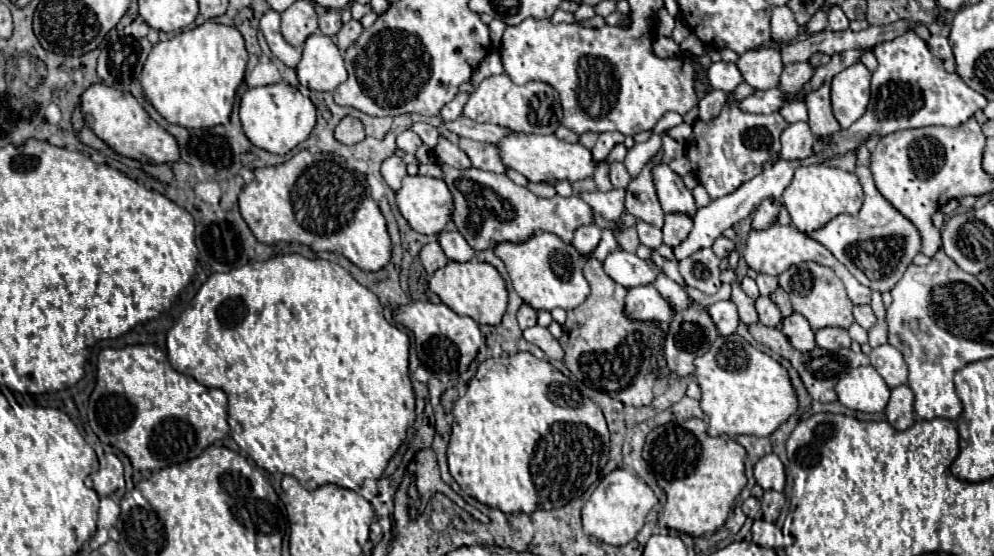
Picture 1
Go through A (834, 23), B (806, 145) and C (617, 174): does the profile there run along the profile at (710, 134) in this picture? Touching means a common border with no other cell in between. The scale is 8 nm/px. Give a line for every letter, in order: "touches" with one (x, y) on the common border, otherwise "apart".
A: apart
B: touches (780, 137)
C: apart

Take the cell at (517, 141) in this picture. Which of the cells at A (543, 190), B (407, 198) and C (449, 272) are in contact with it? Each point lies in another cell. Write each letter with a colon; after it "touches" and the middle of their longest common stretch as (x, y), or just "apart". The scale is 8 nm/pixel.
A: touches (542, 181)
B: apart
C: apart

